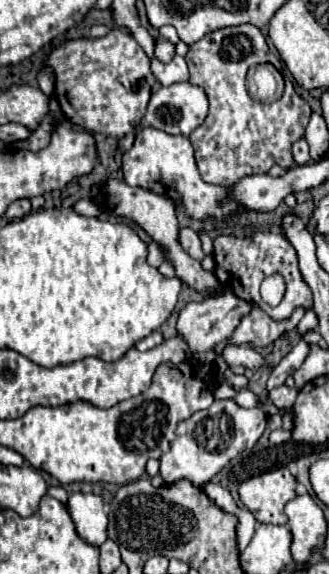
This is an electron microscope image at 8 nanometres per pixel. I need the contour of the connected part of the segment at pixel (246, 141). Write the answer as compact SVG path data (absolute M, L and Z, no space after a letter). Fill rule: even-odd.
M237 25L237 27L225 27L225 29L211 31L201 41L197 41L189 47L189 51L185 55L185 61L187 61L189 73L191 73L189 83L201 87L207 93L207 99L209 99L209 113L207 113L205 121L195 131L189 133L189 141L195 149L195 161L197 161L197 167L199 167L199 173L201 173L203 181L213 183L213 185L231 187L233 183L237 183L239 179L243 179L247 175L267 173L273 165L281 165L283 169L289 169L293 165L291 145L303 137L305 125L309 123L309 117L311 117L311 109L305 103L305 99L295 93L293 79L285 79L285 93L275 103L255 103L251 99L251 95L245 87L245 75L247 75L247 69L251 65L271 63L281 73L285 69L281 59L277 55L269 53L269 47L267 47L265 37L259 31L259 27L255 27L255 25Z

